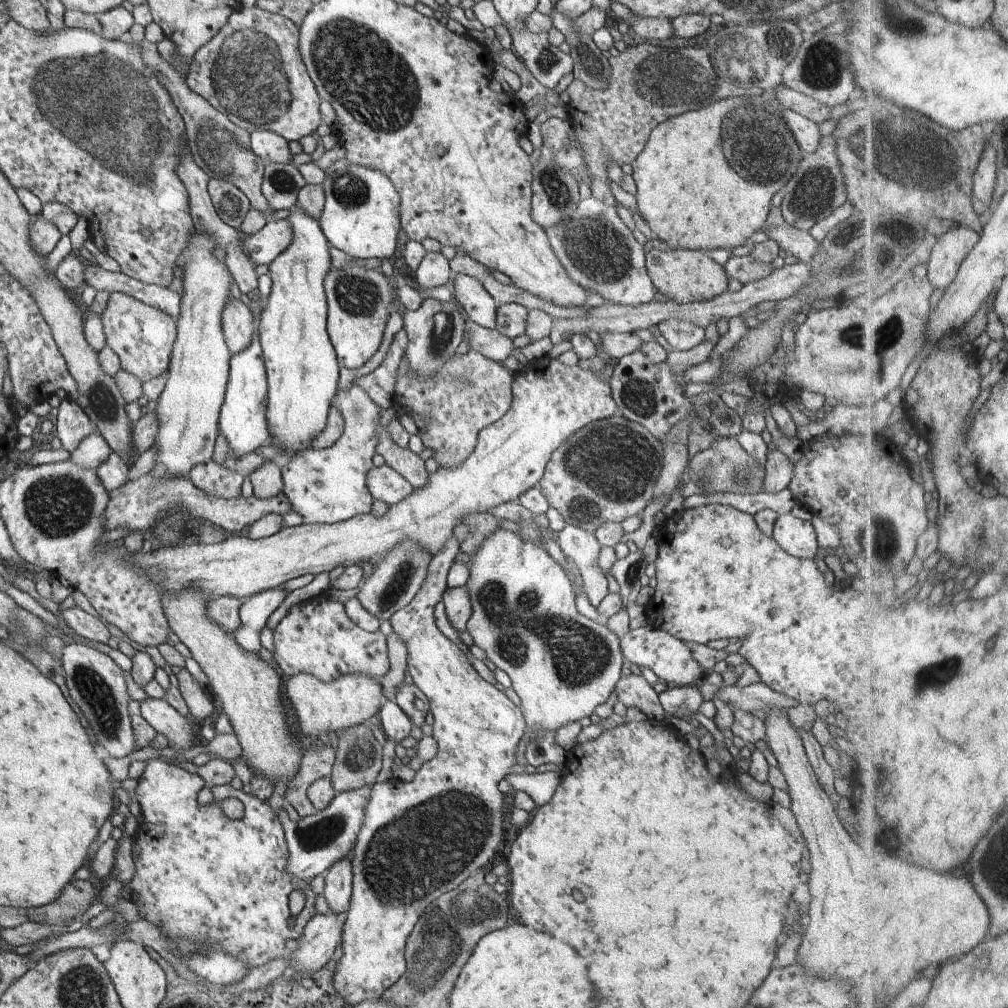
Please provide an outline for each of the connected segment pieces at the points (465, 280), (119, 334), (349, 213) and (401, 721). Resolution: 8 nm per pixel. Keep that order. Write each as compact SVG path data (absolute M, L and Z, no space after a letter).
M464 273L454 275L453 296L467 318L480 326L494 329L498 303L482 282Z
M114 291L101 314L106 344L116 352L121 369L139 378L143 384L167 372L177 337L175 320L164 311L141 300Z
M344 157L330 163L321 185L325 192L325 203L319 223L330 245L346 252L352 258L362 260L389 258L396 252L396 240L401 229L401 198L386 174L372 167L354 164Z
M385 700L379 710L380 725L386 740L394 740L397 745L410 736L412 730L411 718L396 704L394 700Z

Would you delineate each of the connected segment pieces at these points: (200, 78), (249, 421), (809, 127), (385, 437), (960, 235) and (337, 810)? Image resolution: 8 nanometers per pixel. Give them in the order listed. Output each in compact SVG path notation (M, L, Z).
M259 6L235 10L218 34L196 51L188 66L185 83L248 132L264 129L283 136L287 141L300 140L318 128L322 98L307 73L299 51L299 36L299 27L282 15L263 11Z
M258 327L250 344L229 360L229 377L225 390L225 399L219 414L219 432L229 444L229 450L238 456L252 453L266 442L273 439L266 420L267 409L267 374L258 334Z
M782 108L781 113L786 126L791 130L795 142L799 146L799 150L803 154L814 152L822 138L819 125L790 109Z
M394 407L381 410L382 430L379 434L377 453L385 460L385 464L403 476L414 489L422 488L428 480L429 473L426 471L424 460L420 455L413 453L408 448L399 447L390 437L387 424L399 415Z
M961 225L952 228L939 238L930 265L930 278L936 288L952 286L967 261L970 253L977 248L983 234L978 230Z
M368 786L344 791L337 793L324 810L302 817L298 822L288 818L282 820L289 850L289 873L296 878L310 881L314 876L326 872L334 863L350 857L362 828L370 795L371 789Z

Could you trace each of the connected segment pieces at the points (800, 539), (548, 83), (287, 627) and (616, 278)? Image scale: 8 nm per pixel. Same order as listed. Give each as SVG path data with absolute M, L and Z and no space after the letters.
M792 513L779 514L773 524L773 539L796 558L814 559L819 547L811 521L803 521Z
M526 29L508 30L512 51L542 86L553 89L566 74L573 72L572 57L550 44L547 32L536 34Z
M320 598L302 601L292 605L286 615L273 630L274 656L273 662L281 674L293 677L298 673L308 673L319 681L329 683L331 680L347 675L348 673L363 674L379 679L390 668L387 653L387 636L380 632L371 633L362 630L354 624L345 611L345 605L328 598L320 602Z
M589 197L577 204L572 218L559 222L547 231L549 243L558 260L564 265L568 276L590 293L600 293L607 301L619 305L638 306L654 300L658 291L647 273L643 245L638 243L624 222L618 217L616 207Z

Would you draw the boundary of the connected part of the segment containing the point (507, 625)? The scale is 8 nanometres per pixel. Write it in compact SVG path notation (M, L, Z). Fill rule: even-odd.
M497 528L480 543L477 551L471 556L471 561L467 563L467 567L469 577L464 588L469 594L472 610L470 620L467 622L466 631L473 638L473 644L482 648L486 652L487 658L508 674L511 678L513 689L521 698L522 716L524 716L525 722L524 736L520 740L522 744L525 744L527 736L532 734L536 729L556 732L560 726L564 726L567 722L579 721L580 718L584 718L585 716L589 717L594 712L596 706L608 700L608 696L610 696L618 679L622 676L622 664L626 661L621 651L620 639L606 625L601 625L594 620L586 618L577 609L575 592L572 589L570 579L568 579L565 570L554 561L544 547L529 541L528 538L523 538L518 533Z

